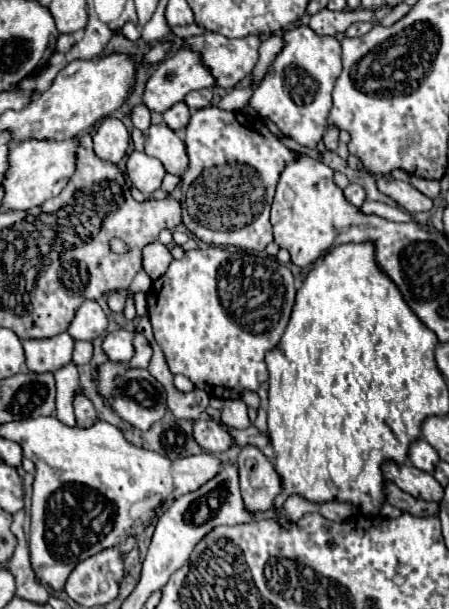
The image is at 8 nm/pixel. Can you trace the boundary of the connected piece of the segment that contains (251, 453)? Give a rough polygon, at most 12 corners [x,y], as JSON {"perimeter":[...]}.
{"perimeter":[[257,447],[237,469],[247,511],[273,509],[281,479]]}

